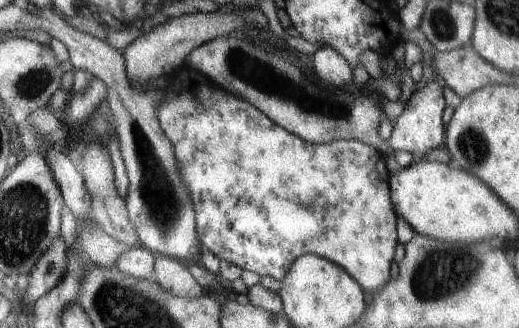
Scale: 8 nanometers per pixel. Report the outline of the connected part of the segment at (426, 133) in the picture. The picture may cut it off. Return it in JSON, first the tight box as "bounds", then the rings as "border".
{"bounds":[387,79,446,157],"border":[[[436,79],[418,92],[414,92],[407,101],[404,111],[395,119],[391,138],[387,144],[394,150],[403,150],[410,154],[420,154],[425,157],[428,150],[436,150],[445,145],[445,125],[442,121],[443,109],[446,104],[440,86],[440,80]]]}

